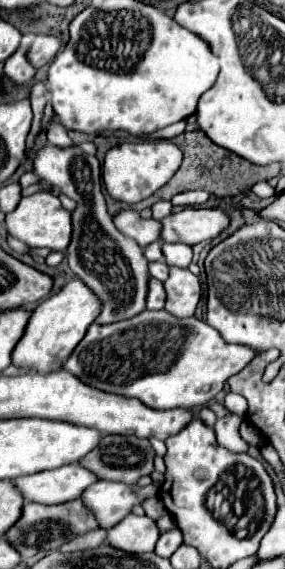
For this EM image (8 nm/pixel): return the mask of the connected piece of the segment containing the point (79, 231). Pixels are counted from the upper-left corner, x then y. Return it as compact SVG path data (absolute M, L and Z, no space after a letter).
M46 146L34 158L34 172L44 174L46 182L58 186L62 194L76 202L76 210L72 212L72 240L66 248L66 256L70 270L98 296L102 304L96 322L114 324L144 312L150 280L148 260L144 258L142 248L132 238L124 236L112 222L102 194L100 162L96 156L88 156L80 146Z

